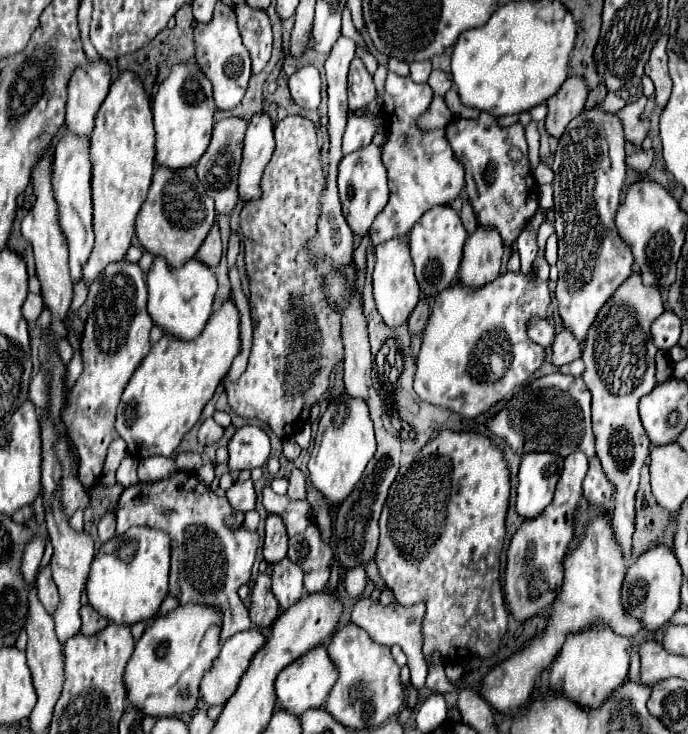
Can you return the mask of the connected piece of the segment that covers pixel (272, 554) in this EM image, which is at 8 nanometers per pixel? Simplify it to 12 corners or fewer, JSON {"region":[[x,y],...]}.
{"region":[[277,514],[265,520],[263,556],[277,564],[287,554],[287,530]]}

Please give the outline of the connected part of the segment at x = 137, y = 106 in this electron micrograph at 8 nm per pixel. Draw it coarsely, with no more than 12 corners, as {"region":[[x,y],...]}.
{"region":[[137,74],[111,84],[91,134],[95,246],[123,260],[155,172]]}

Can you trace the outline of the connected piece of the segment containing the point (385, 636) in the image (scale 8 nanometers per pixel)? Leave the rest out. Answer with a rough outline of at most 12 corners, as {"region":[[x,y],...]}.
{"region":[[359,596],[351,622],[401,646],[415,690],[425,686],[425,604],[381,606]]}

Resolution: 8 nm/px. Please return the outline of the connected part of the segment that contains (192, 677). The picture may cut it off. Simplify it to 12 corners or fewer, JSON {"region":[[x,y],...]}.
{"region":[[215,608],[157,616],[125,666],[143,716],[189,714],[219,656]]}

